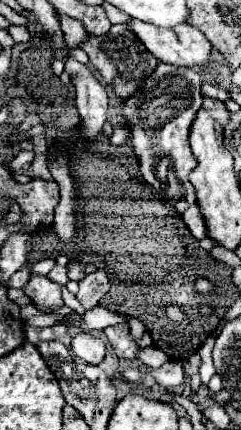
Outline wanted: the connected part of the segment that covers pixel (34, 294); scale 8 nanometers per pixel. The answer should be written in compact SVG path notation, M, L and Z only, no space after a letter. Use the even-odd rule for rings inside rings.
M31 275L27 285L23 287L23 293L35 303L39 311L57 309L63 305L59 285L51 281L47 275Z

